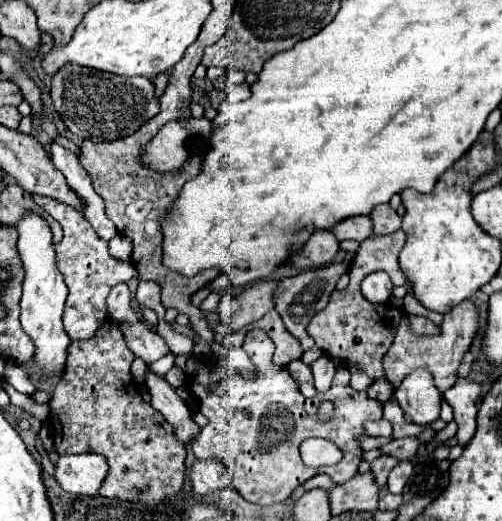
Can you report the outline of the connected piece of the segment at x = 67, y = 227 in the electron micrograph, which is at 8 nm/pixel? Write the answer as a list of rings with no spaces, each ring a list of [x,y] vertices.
[[[32,194],[32,198],[44,212],[48,212],[52,218],[56,218],[64,230],[62,240],[58,244],[54,244],[56,266],[62,272],[64,282],[70,290],[63,314],[64,329],[71,340],[88,340],[98,332],[100,324],[104,320],[108,320],[108,310],[106,310],[108,292],[118,282],[138,276],[138,272],[132,266],[132,262],[118,262],[116,258],[110,256],[108,242],[100,240],[100,236],[96,236],[96,232],[92,232],[92,226],[88,224],[88,220],[84,220],[84,216],[78,210],[68,208],[66,204],[46,198],[46,196]]]

